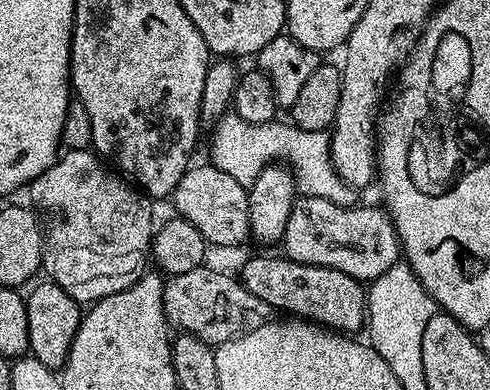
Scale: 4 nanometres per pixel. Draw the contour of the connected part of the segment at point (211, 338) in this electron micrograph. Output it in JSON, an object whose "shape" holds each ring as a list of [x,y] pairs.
{"shape":[[[203,265],[189,273],[171,275],[165,280],[162,308],[171,328],[194,335],[205,343],[217,345],[271,322],[272,308],[267,303],[260,301],[256,293],[248,293],[246,286],[235,276],[233,279],[210,266]]]}

